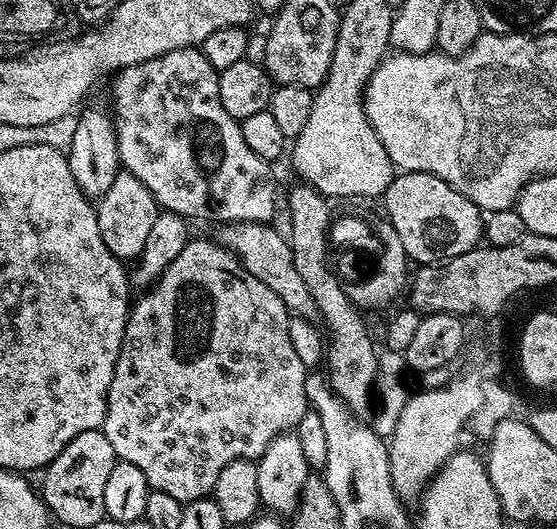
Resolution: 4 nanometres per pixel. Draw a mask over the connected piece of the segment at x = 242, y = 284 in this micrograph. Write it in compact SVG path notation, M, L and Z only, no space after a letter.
M197 237L190 240L183 248L183 252L179 252L179 256L175 256L175 260L167 264L167 268L157 277L157 281L142 293L145 295L138 302L136 299L132 303L119 360L115 366L115 376L107 392L103 432L107 440L111 440L111 448L117 453L118 459L135 464L135 468L139 468L143 476L147 476L150 490L167 492L167 496L175 496L175 500L183 504L210 497L215 488L215 480L219 480L219 472L223 472L223 468L227 468L231 460L261 458L263 452L267 452L271 440L296 428L305 411L309 409L309 401L305 395L307 368L303 360L299 360L291 344L289 309L285 307L283 300L279 300L279 296L275 296L275 292L271 292L271 288L267 288L267 284L263 284L263 280L255 280L255 276L251 276L251 272L243 268L243 264L230 250L226 250L216 241L213 242Z

